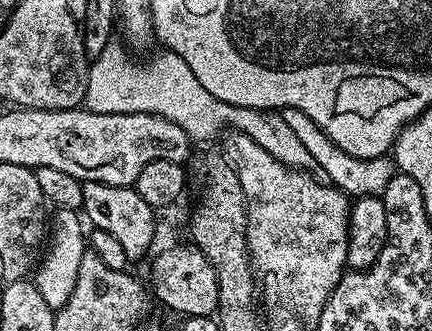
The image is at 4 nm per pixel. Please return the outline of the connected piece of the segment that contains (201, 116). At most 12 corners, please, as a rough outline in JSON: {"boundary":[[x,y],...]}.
{"boundary":[[109,42],[85,109],[144,112],[195,143],[238,131],[293,170],[320,164],[281,113],[216,100],[169,52]]}

